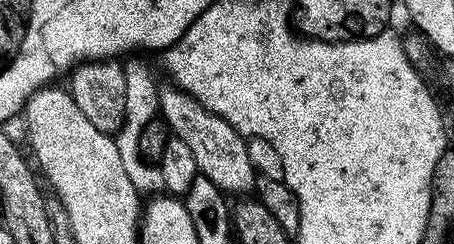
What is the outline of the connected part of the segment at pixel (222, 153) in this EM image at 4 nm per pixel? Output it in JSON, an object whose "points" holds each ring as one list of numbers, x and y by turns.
{"points":[[175,85,161,90,158,95,158,115,168,124,171,134,186,141,194,152,194,161,198,161,199,174,205,175,218,189,229,196,244,197,255,188,257,181,254,165,250,165,248,139,239,135,218,113,206,109,189,93]]}

